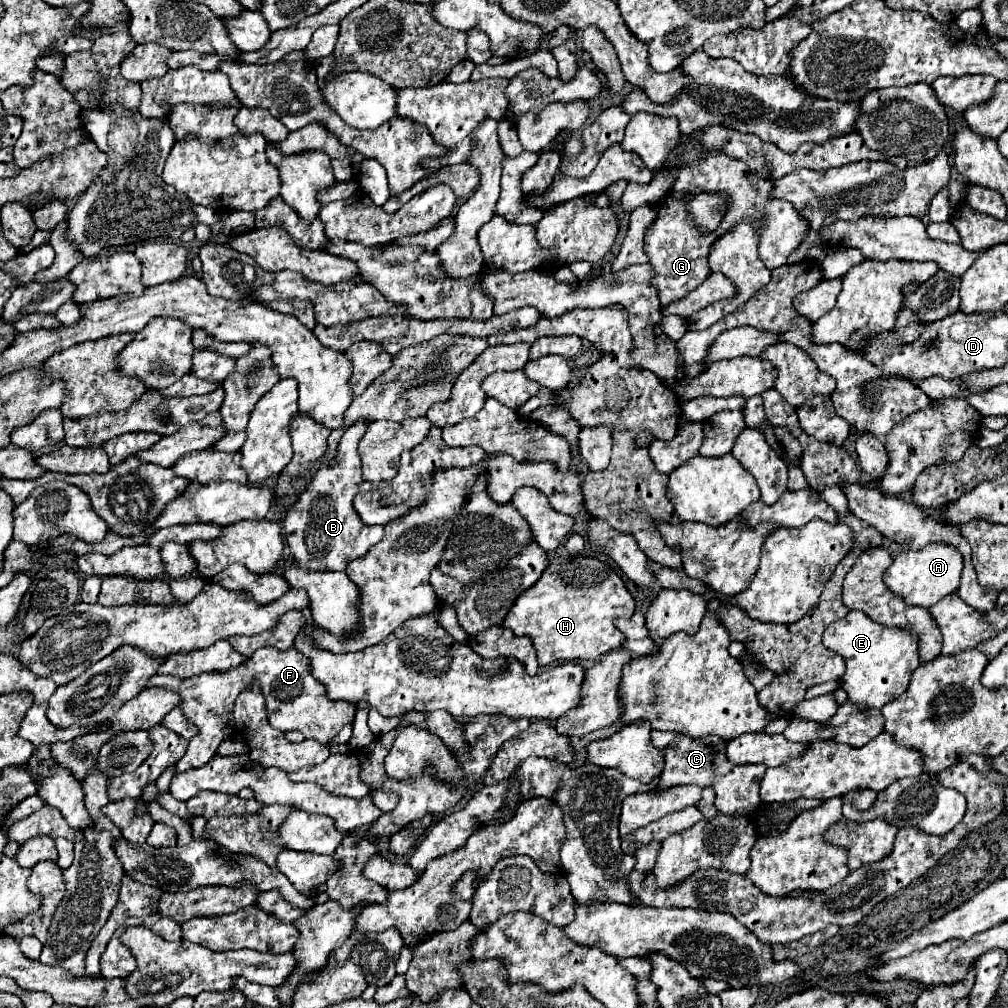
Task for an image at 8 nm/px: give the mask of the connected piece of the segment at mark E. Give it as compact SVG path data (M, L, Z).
M850 611L844 619L834 621L824 633L824 645L828 649L840 653L846 659L846 673L842 677L844 679L844 691L848 693L848 699L852 703L860 705L860 709L866 709L868 705L870 705L870 709L882 709L884 703L890 703L892 699L902 695L906 691L906 687L910 685L910 675L920 665L918 637L916 635L912 635L910 631L900 629L900 627L886 627L880 623L874 623L862 611Z

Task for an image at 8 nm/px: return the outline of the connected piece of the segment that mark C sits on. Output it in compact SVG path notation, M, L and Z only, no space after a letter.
M676 735L666 749L666 765L660 775L658 791L672 785L708 785L716 791L716 807L728 815L754 815L760 803L760 783L764 777L764 765L732 765L726 759L726 743L718 737L692 739L686 735Z

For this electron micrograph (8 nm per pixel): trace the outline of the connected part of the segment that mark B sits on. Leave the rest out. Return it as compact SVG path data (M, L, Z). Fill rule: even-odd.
M358 419L358 423L350 425L350 429L346 429L346 433L342 435L340 443L338 443L338 451L334 455L334 463L328 463L326 467L318 469L318 475L314 475L314 479L310 479L306 491L300 495L298 503L286 513L284 519L284 533L288 539L288 547L290 547L290 555L298 561L300 567L304 569L316 569L316 571L344 571L346 565L358 557L364 557L368 553L368 549L372 545L376 545L382 535L384 535L384 527L382 525L366 525L358 519L354 507L352 507L352 499L354 493L358 491L358 485L362 483L362 471L360 471L360 455L358 455L358 441L362 439L362 435L366 433L366 427L370 423L362 423L362 419Z

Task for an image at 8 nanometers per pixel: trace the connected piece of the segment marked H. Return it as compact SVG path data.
M560 555L542 573L542 579L524 591L502 621L516 637L530 637L538 653L538 665L562 661L596 661L600 655L620 649L624 635L614 627L616 617L630 617L634 599L624 581L608 565L584 555Z

